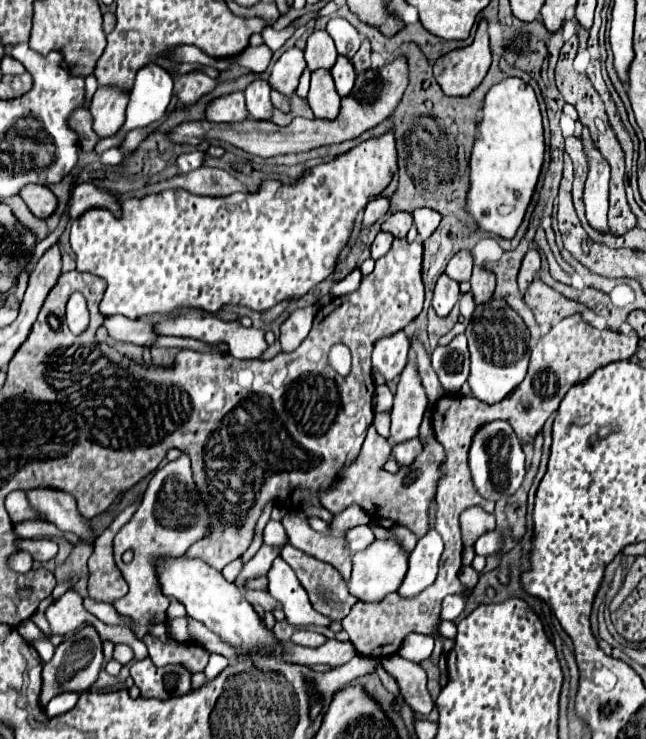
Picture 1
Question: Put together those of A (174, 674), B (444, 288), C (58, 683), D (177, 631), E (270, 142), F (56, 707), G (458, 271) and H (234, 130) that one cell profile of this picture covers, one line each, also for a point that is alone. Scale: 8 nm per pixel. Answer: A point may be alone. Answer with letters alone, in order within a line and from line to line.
A
B
C
D
E H
F
G

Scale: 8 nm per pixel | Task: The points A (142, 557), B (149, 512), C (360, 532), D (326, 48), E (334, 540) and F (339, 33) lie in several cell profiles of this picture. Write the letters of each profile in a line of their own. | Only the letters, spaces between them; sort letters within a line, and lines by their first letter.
A B
C
D
E
F

